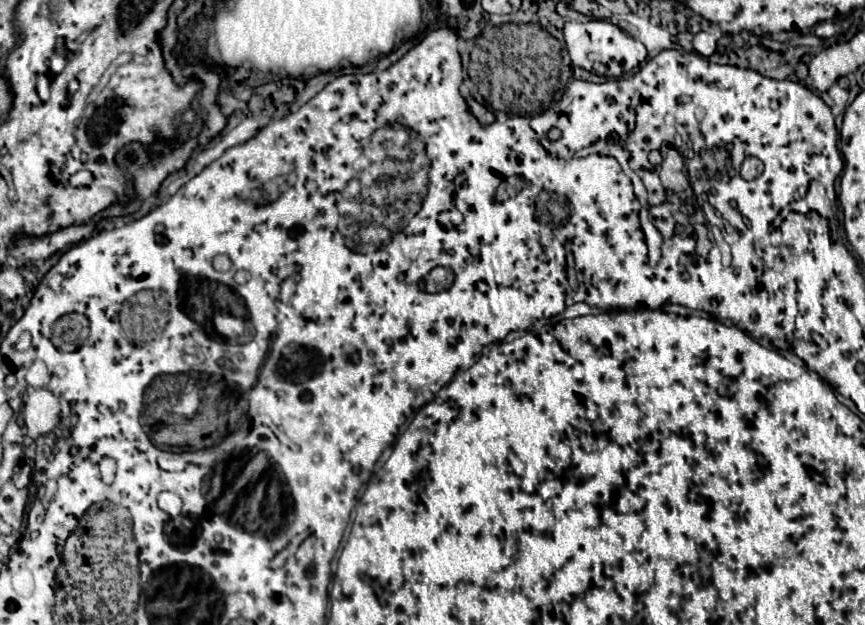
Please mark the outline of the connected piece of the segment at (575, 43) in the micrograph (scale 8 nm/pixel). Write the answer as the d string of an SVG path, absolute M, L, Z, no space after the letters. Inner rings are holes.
M607 20L567 22L563 28L563 34L567 36L567 52L569 52L571 62L597 76L619 78L625 72L637 68L647 58L647 50L641 40L629 36L625 30L621 30L619 26L615 26Z

